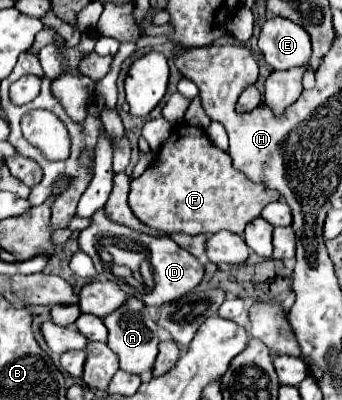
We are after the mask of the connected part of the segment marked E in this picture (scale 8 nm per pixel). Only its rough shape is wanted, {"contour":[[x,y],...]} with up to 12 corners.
{"contour":[[272,16],[258,46],[274,70],[310,62],[310,36],[292,20]]}

